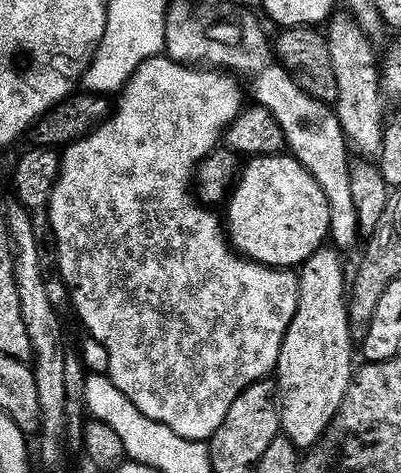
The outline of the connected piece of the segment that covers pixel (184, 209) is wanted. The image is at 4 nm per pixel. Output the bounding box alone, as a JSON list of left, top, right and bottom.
[47,55,299,442]

